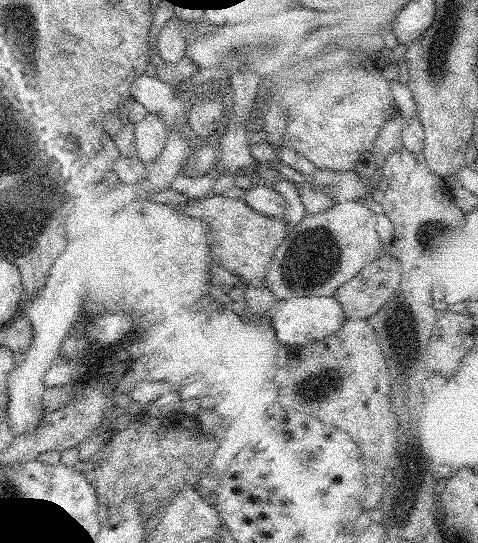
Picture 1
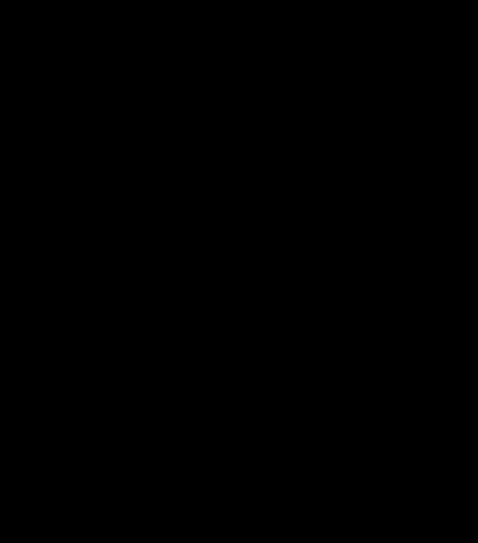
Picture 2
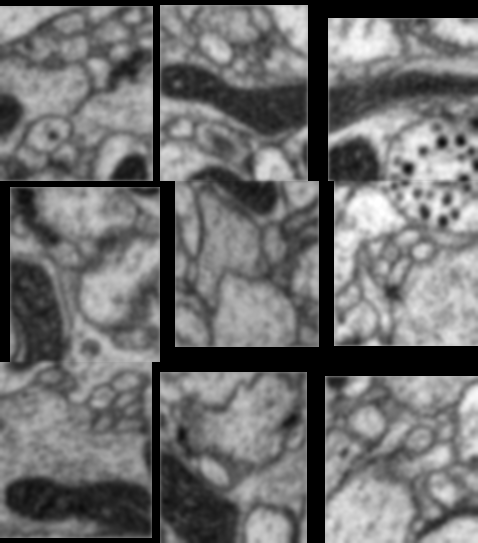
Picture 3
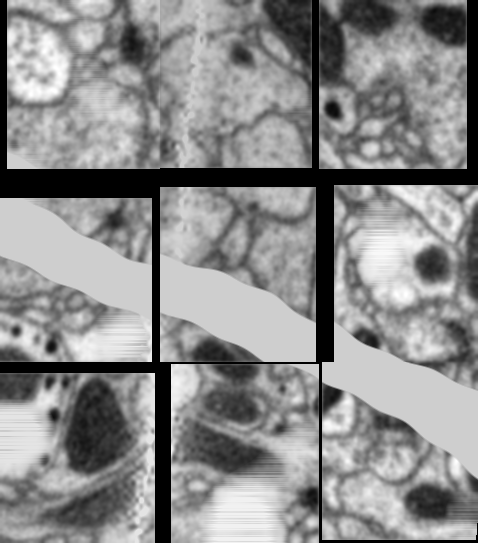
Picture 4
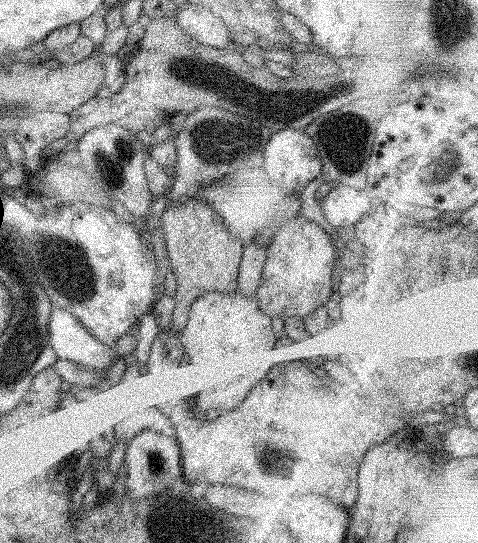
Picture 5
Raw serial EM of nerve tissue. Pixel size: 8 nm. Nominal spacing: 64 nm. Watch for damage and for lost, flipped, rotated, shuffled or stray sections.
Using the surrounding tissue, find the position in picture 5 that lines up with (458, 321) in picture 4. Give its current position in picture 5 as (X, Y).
(26, 205)

